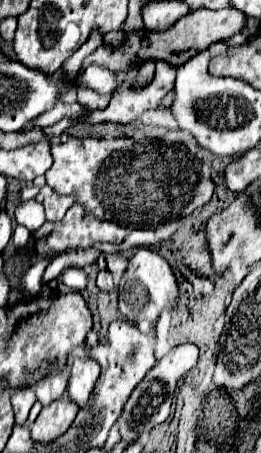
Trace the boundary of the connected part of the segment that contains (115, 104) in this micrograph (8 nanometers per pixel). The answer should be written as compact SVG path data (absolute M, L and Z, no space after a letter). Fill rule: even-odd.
M157 61L157 71L153 81L141 89L131 91L123 89L115 93L115 99L111 99L109 107L103 111L93 111L85 117L85 121L99 123L99 121L115 121L115 123L131 123L141 117L141 113L149 109L157 109L161 105L161 99L171 91L171 85L175 83L177 67L169 65L167 61Z

